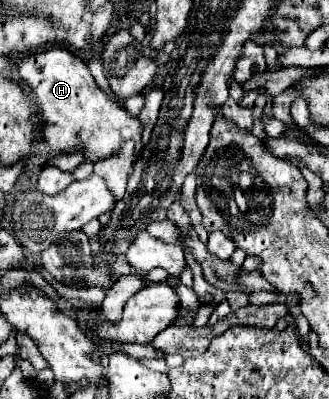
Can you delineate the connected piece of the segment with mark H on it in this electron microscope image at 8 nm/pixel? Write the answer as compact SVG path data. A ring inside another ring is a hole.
M49 49L49 53L23 57L19 75L29 83L39 101L39 113L47 125L41 135L51 147L51 155L81 147L87 161L97 161L99 157L117 153L125 139L133 139L135 149L141 151L141 123L121 105L113 103L113 99L97 87L89 67L67 49Z

